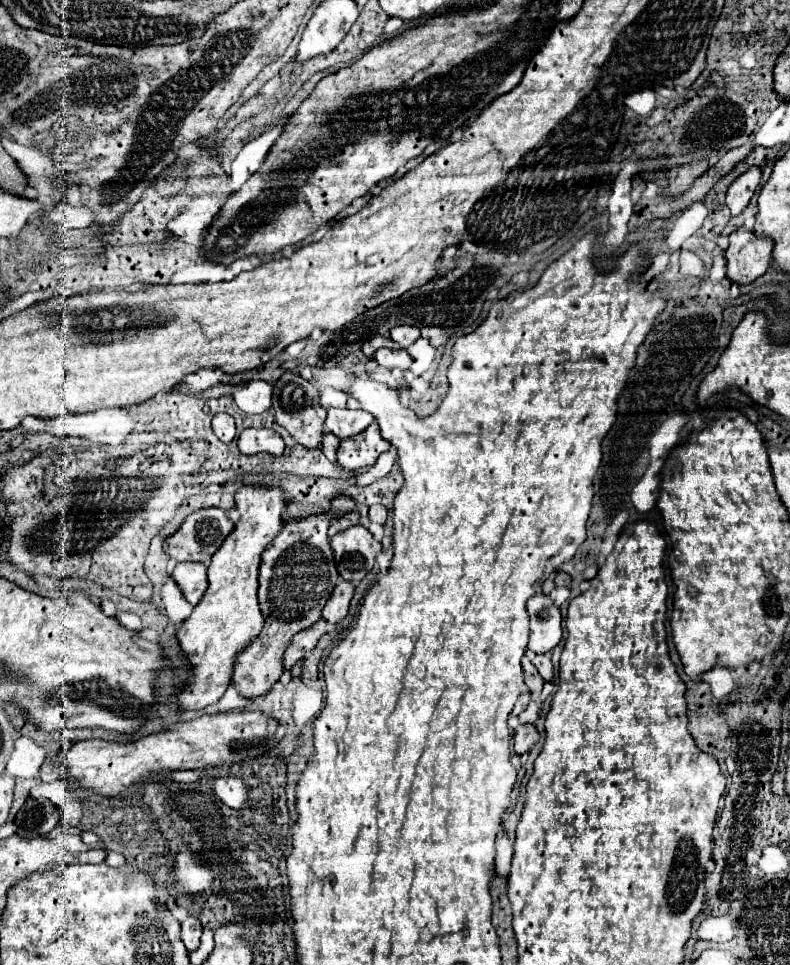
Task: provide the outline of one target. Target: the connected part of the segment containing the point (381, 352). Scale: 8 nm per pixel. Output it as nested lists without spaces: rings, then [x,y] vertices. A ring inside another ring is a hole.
[[[378,349],[374,353],[374,359],[382,365],[382,367],[398,367],[398,369],[410,369],[412,365],[412,357],[404,351],[404,349]]]

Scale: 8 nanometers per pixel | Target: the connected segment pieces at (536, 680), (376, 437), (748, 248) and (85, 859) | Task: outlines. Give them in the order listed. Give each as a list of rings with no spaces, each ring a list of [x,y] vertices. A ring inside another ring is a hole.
[[[528,657],[522,659],[522,667],[524,667],[524,683],[528,685],[530,693],[536,695],[542,691],[542,685],[544,685],[544,679],[540,677],[540,673],[536,671],[536,667],[528,661]]]
[[[372,423],[362,433],[342,439],[336,451],[336,457],[338,457],[340,467],[348,471],[356,471],[356,469],[374,465],[378,455],[388,449],[390,449],[390,443],[380,435],[378,425]]]
[[[740,227],[730,233],[730,247],[726,249],[728,279],[734,283],[750,283],[760,277],[772,263],[772,239],[760,239],[754,231]]]
[[[88,849],[88,851],[82,851],[82,853],[72,853],[72,855],[78,863],[102,863],[106,859],[104,849]]]

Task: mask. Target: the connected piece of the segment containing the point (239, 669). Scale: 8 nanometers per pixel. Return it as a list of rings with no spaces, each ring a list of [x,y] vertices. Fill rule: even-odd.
[[[348,495],[332,497],[328,511],[290,519],[274,543],[262,553],[258,599],[264,617],[264,629],[248,645],[248,649],[238,655],[232,677],[242,697],[254,699],[268,693],[284,671],[284,651],[288,649],[288,643],[292,643],[292,635],[296,635],[296,631],[304,631],[304,627],[312,627],[318,619],[322,619],[322,609],[328,601],[328,595],[332,595],[334,587],[342,581],[340,573],[336,571],[328,527],[334,519],[352,511],[354,505],[356,503]]]

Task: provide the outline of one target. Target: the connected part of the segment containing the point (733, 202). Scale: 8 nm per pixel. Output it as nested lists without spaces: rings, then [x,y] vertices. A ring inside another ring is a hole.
[[[750,167],[746,173],[742,173],[730,187],[726,193],[726,205],[730,209],[732,215],[738,215],[746,209],[746,205],[750,203],[758,183],[760,183],[760,167]]]

